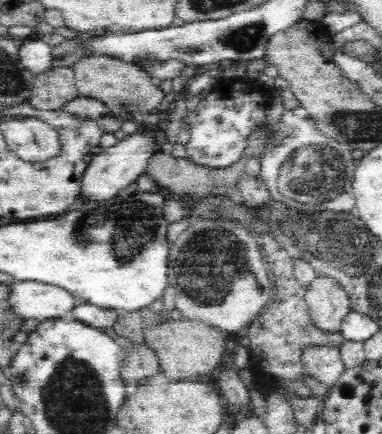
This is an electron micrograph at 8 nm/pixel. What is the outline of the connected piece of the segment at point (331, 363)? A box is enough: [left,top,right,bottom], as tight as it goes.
[302,347,346,387]

